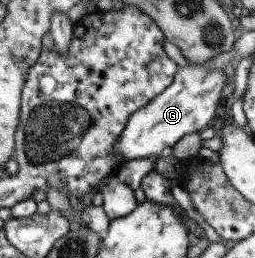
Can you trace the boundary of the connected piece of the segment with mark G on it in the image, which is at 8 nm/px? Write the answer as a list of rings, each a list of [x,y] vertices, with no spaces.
[[[204,65],[177,66],[171,84],[164,88],[149,104],[138,108],[128,118],[119,143],[111,154],[121,156],[120,163],[138,158],[158,156],[164,149],[170,149],[184,135],[200,133],[214,117],[220,92],[225,86],[224,69],[208,68]]]

